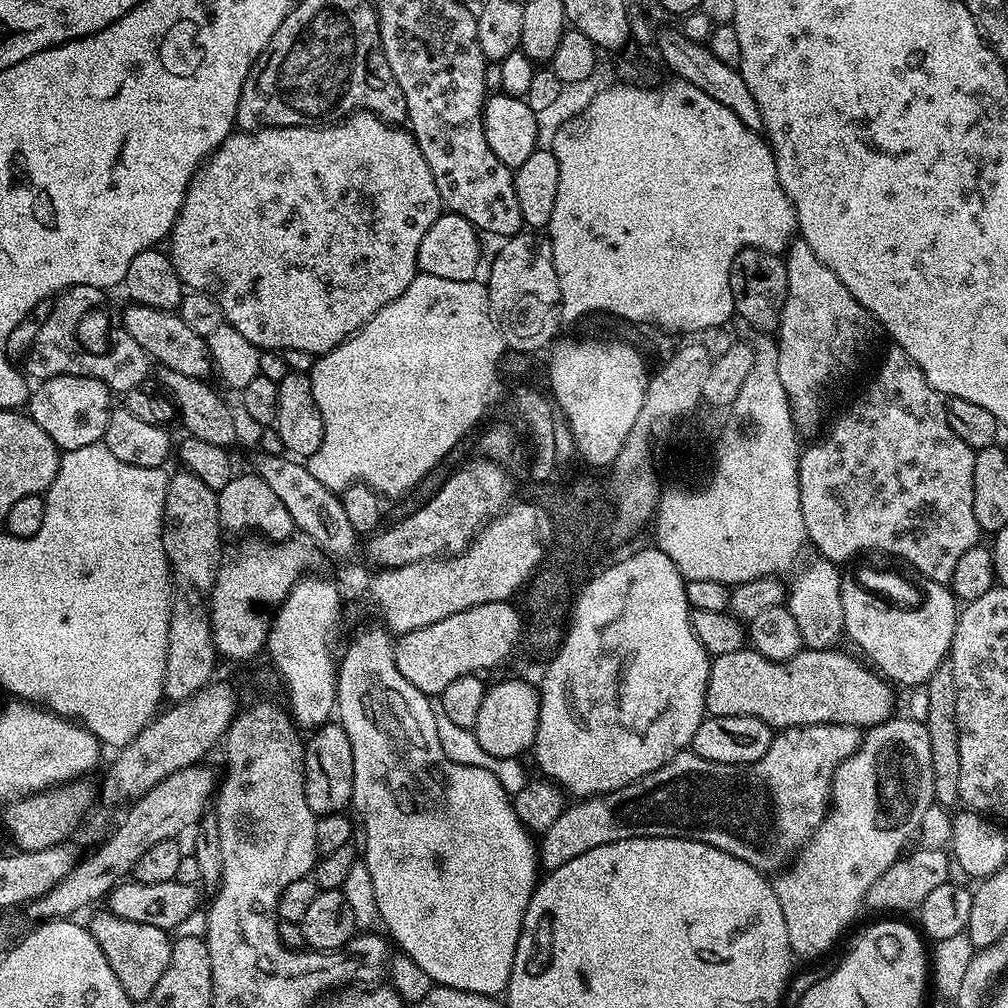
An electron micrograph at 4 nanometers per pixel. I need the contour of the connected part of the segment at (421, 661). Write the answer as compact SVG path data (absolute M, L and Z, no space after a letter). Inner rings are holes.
M499 600L486 602L482 606L474 606L470 610L462 610L458 614L450 614L450 618L442 618L442 622L430 622L430 626L422 626L418 630L401 632L395 637L396 665L398 674L406 678L406 682L418 686L422 694L429 698L439 698L454 682L454 678L484 674L487 668L500 664L512 652L512 647L519 645L522 640L522 616L515 603Z

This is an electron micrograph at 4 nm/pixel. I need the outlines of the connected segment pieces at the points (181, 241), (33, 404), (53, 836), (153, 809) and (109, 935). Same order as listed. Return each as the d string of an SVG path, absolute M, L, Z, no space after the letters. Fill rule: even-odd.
M361 110L331 126L261 128L259 132L233 131L193 176L182 202L182 210L172 227L170 255L180 281L191 291L213 296L218 306L222 306L226 323L234 326L234 330L238 330L238 334L242 334L242 338L249 340L256 348L279 350L281 353L306 350L313 358L319 358L347 340L363 324L370 322L370 318L374 318L382 306L394 302L394 298L401 296L410 282L414 282L418 274L418 246L422 246L426 230L430 230L430 226L434 226L441 215L442 205L438 186L434 186L434 174L430 174L430 166L426 166L426 158L422 150L418 150L411 131L404 126L393 126L372 112Z
M55 376L41 380L31 389L26 405L27 415L55 442L61 453L82 450L82 446L101 443L106 422L114 407L114 393L98 378L89 376Z
M88 778L70 780L66 784L57 784L55 788L48 788L45 792L23 796L7 805L3 809L4 828L9 838L17 844L15 847L21 852L33 852L71 841L72 831L76 827L77 831L85 823L98 800L97 785L92 785L90 781Z
M201 762L178 770L162 778L162 782L158 782L158 786L154 786L146 794L131 801L124 821L113 832L111 829L107 833L97 852L92 853L86 860L81 859L70 874L62 878L58 886L54 886L54 890L42 894L42 898L28 901L26 911L32 922L75 917L79 908L84 908L95 900L103 901L108 893L127 877L124 875L127 872L129 875L135 869L138 858L142 858L142 854L146 854L150 846L158 842L176 840L187 828L195 829L200 821L205 819L207 812L204 811L207 808L209 811L218 792L218 776L206 765L207 763Z
M101 910L93 918L90 931L94 942L98 942L98 950L106 954L110 970L114 970L118 982L122 982L122 990L126 990L128 997L134 1002L150 998L154 986L158 986L158 978L162 978L162 974L166 974L166 966L170 966L173 937L168 937L171 935L158 926L130 922L107 910Z

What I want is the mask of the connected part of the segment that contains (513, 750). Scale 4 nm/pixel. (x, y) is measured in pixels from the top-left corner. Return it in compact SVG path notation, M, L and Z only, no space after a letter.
M504 680L485 691L482 698L482 707L478 709L478 722L474 729L478 743L482 750L494 754L494 758L510 758L511 756L523 757L523 752L533 747L536 742L538 730L538 714L540 713L540 694L535 683L527 684L524 680Z

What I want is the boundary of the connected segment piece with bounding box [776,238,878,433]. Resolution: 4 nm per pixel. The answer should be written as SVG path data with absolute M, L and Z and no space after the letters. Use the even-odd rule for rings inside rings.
M793 239L786 249L783 261L786 266L788 297L782 306L782 318L776 340L778 375L782 378L782 386L786 389L792 421L795 422L797 429L801 433L816 431L819 433L821 431L819 422L824 416L824 408L820 405L824 400L824 391L835 380L850 375L859 366L860 359L867 354L878 328L872 315L856 301L850 290L846 290L846 286L842 286L838 274L834 274L830 266L822 266L822 262L818 262L818 254L814 254L814 250L810 250L810 246L806 246L804 240Z

